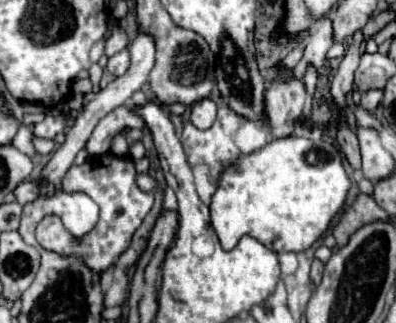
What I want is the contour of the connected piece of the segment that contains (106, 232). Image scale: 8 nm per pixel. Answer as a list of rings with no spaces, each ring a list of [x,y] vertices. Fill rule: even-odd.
[[[111,153],[91,155],[83,165],[79,165],[79,167],[73,165],[65,173],[61,185],[65,191],[83,191],[87,195],[93,195],[93,201],[101,209],[101,217],[99,217],[95,229],[83,237],[83,243],[71,243],[69,231],[65,231],[63,223],[57,217],[43,217],[35,231],[37,241],[41,243],[41,247],[57,251],[61,255],[77,255],[77,257],[85,259],[87,265],[97,273],[107,271],[117,261],[117,257],[129,247],[133,233],[137,231],[143,217],[153,207],[153,193],[145,193],[135,185],[133,159],[117,157]]]

